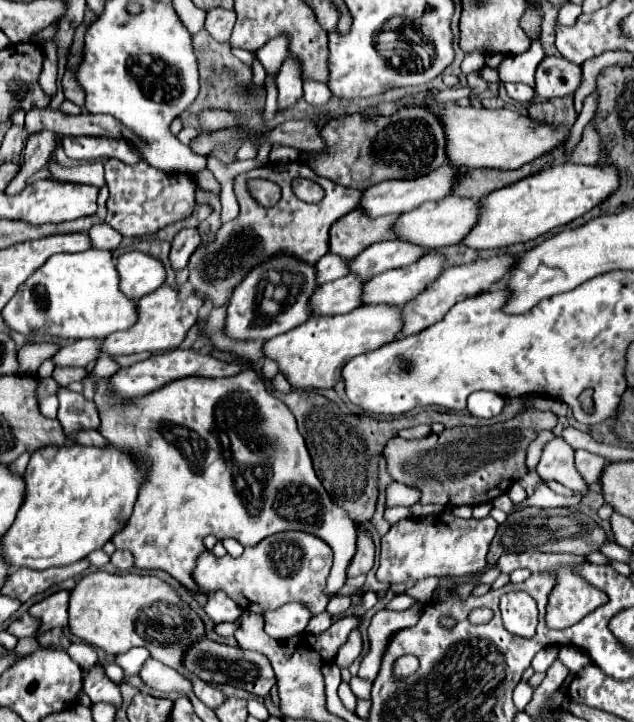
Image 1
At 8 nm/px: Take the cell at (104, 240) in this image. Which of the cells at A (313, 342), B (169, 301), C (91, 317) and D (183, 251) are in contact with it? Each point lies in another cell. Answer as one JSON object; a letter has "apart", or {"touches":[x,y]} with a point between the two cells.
{"A":"apart","B":"apart","C":{"touches":[101,249]},"D":"apart"}

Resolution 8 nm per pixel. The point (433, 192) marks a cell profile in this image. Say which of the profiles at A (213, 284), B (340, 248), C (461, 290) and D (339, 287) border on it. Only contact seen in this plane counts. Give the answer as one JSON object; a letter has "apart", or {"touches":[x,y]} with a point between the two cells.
{"A":{"touches":[358,200]},"B":{"touches":[375,217]},"C":"apart","D":"apart"}

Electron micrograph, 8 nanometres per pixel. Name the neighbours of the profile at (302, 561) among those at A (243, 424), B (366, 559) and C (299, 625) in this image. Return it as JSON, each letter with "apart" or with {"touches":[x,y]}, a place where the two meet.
{"A":{"touches":[311,534]},"B":"apart","C":{"touches":[290,602]}}

